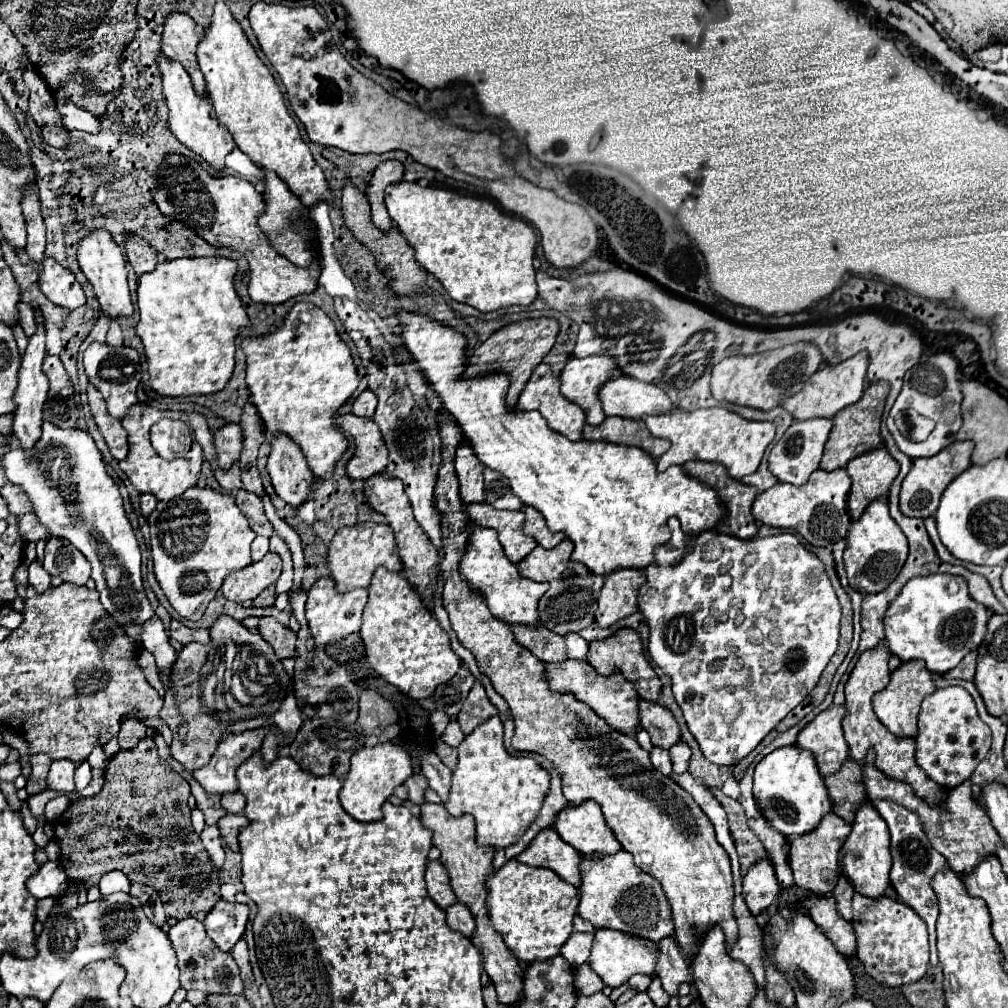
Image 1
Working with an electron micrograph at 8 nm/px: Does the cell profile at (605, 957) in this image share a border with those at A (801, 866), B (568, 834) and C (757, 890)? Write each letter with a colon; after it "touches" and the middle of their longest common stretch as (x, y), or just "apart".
A: apart
B: apart
C: apart

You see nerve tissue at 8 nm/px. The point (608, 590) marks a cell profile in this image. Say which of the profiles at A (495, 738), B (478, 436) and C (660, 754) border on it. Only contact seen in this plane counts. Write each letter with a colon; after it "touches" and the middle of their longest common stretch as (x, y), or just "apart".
A: apart
B: touches (623, 569)
C: apart

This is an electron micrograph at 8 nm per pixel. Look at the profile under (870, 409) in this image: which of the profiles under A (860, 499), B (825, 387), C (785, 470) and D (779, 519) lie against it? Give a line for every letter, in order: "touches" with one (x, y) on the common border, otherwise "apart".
A: touches (862, 453)
B: touches (850, 404)
C: touches (825, 442)
D: touches (831, 471)

